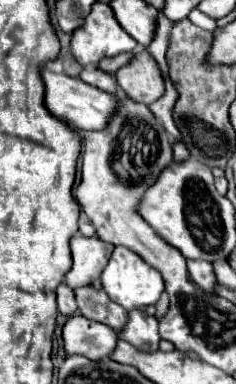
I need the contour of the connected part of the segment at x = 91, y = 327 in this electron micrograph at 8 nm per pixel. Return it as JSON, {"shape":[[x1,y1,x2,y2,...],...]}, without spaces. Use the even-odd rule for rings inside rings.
{"shape":[[80,314,68,318,68,322,62,328,62,338,68,354,80,354,90,360,110,356,118,342,116,332,110,326,88,320]]}

